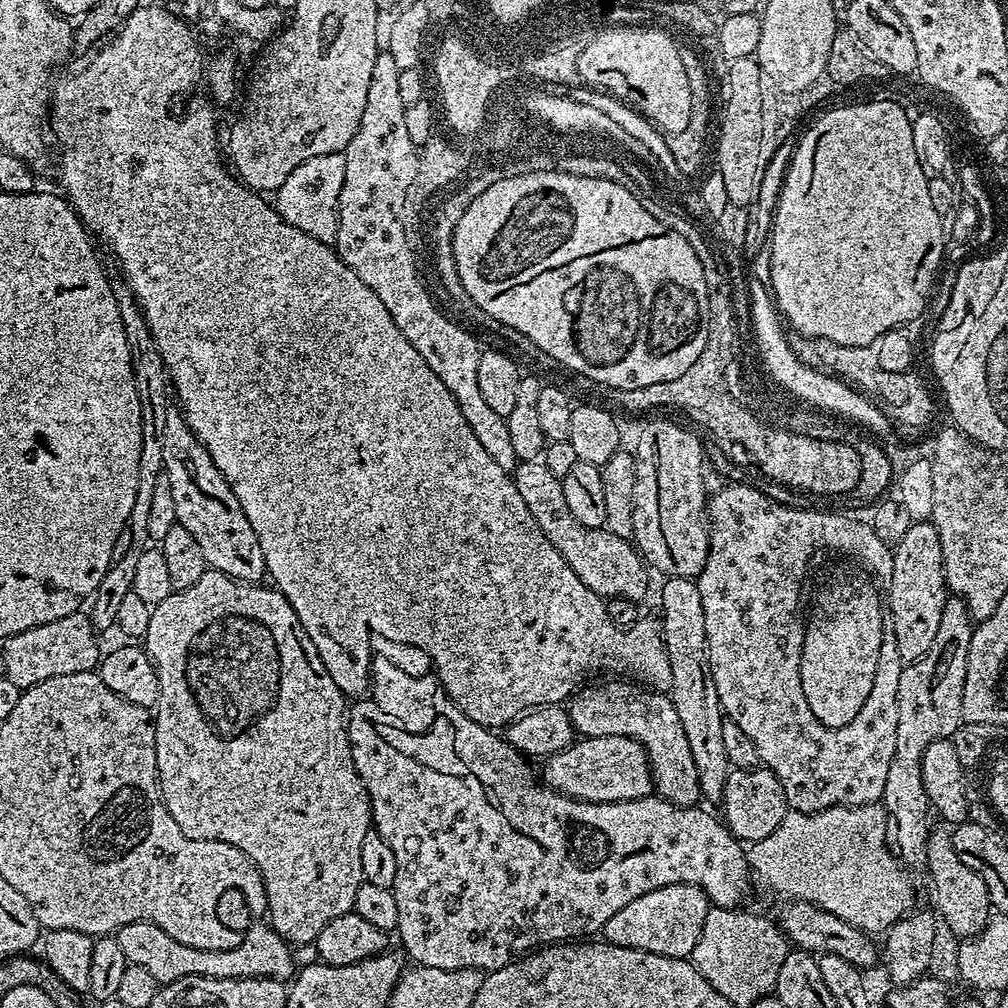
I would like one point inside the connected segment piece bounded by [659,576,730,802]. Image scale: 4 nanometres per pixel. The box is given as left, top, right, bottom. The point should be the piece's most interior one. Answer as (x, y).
(693, 694)

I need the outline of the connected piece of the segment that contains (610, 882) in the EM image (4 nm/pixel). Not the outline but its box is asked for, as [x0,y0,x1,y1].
[346,655,750,974]

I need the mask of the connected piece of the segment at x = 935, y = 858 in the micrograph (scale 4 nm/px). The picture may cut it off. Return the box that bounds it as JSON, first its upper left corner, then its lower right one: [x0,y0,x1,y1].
[926,827,993,938]

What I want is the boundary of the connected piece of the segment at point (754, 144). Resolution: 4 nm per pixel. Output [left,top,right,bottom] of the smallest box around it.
[714,56,772,208]

